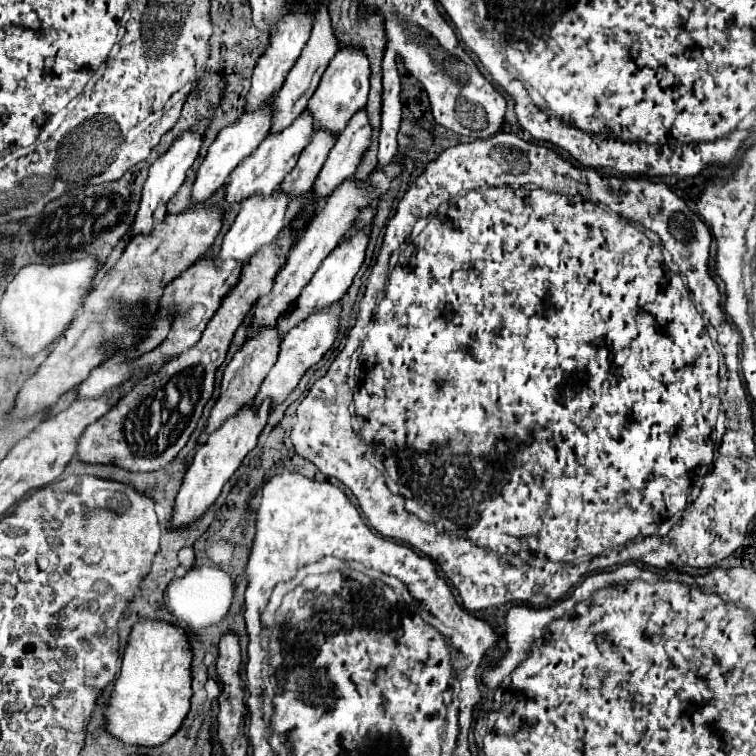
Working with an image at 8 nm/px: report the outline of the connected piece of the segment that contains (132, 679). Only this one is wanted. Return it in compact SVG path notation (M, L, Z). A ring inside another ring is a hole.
M160 619L138 621L128 637L120 675L104 709L106 733L136 747L158 747L182 725L192 697L192 647L182 627Z

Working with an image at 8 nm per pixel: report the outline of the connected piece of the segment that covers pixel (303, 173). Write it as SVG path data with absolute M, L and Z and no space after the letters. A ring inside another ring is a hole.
M318 129L314 133L314 139L310 141L310 145L302 151L296 167L282 181L280 191L288 193L290 197L308 193L314 185L314 179L318 177L318 171L322 169L322 165L326 161L326 155L330 153L330 149L336 143L336 137L338 137L336 131Z

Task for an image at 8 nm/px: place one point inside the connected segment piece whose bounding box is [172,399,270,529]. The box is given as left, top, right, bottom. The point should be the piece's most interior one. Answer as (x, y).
(215, 462)

